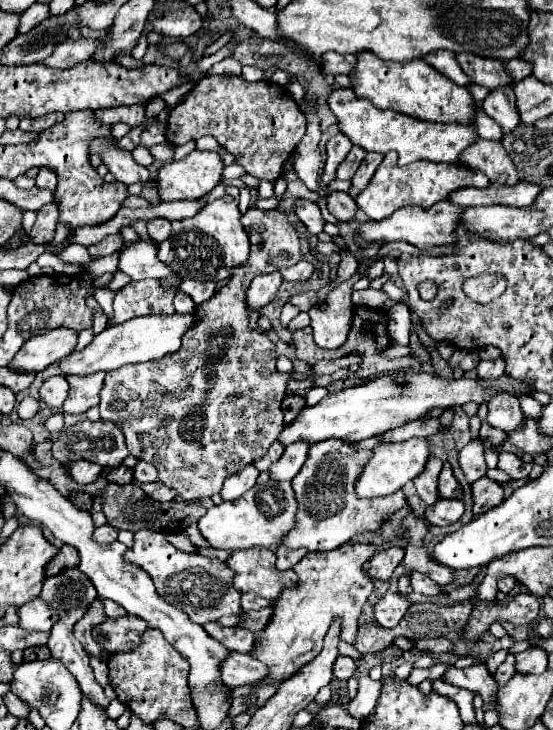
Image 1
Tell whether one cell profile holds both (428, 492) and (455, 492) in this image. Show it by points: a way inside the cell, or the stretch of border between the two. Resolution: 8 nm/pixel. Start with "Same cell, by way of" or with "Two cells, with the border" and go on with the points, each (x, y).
Two cells, with the border (440, 497), (437, 488), (438, 477), (441, 473), (444, 463)

